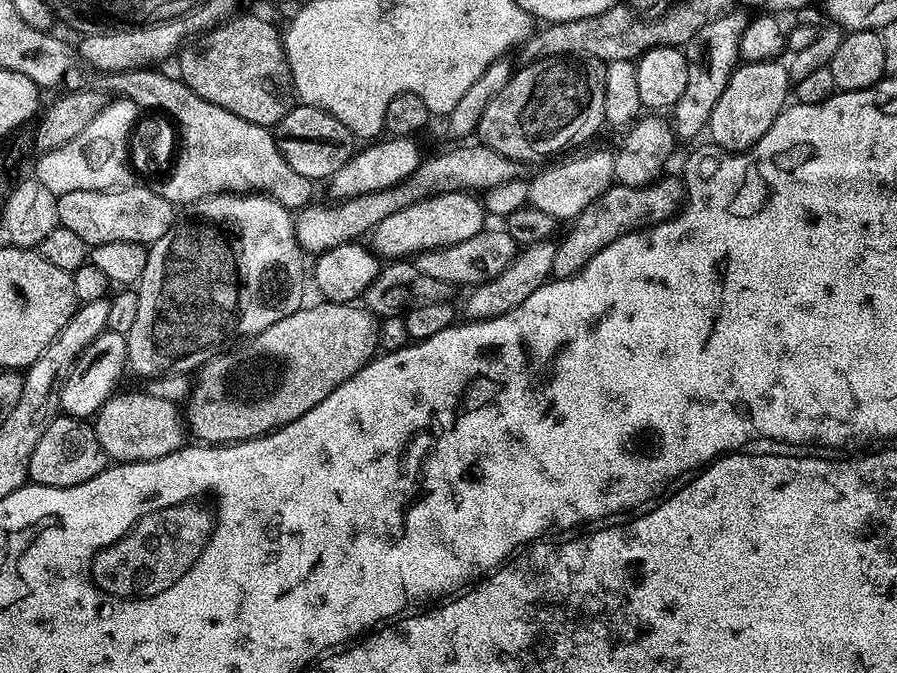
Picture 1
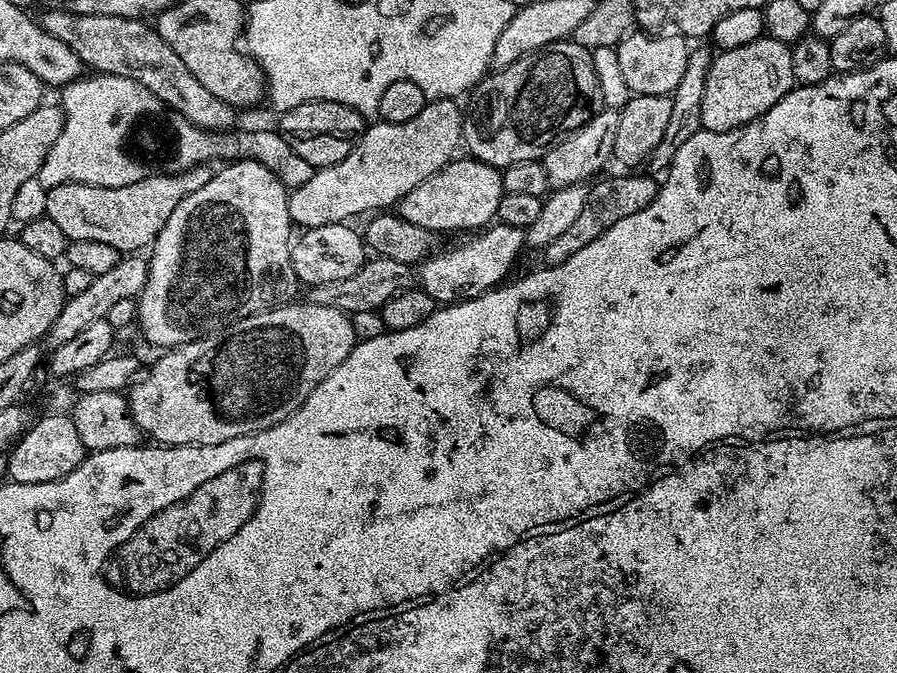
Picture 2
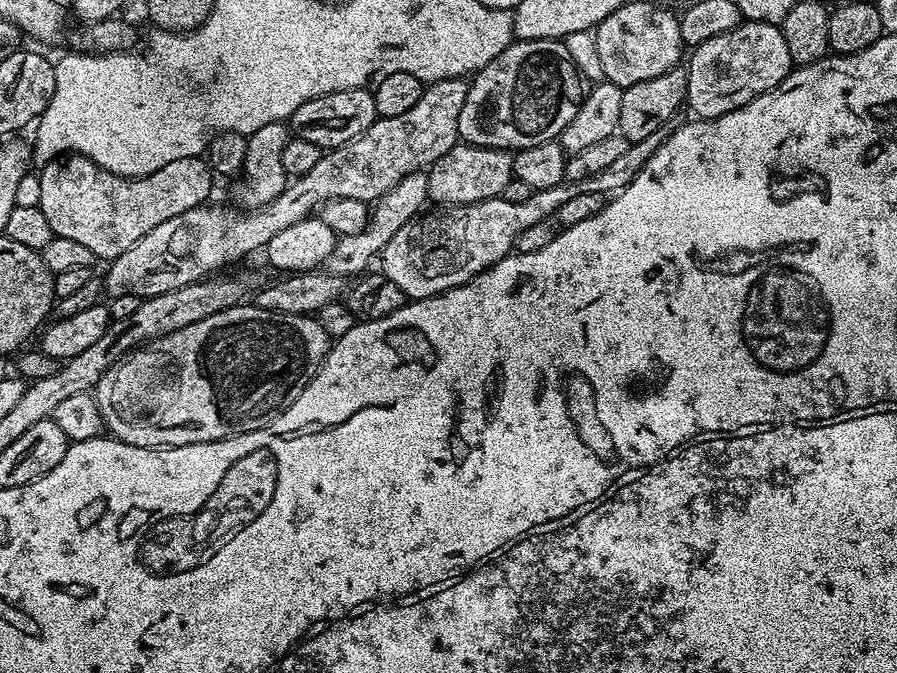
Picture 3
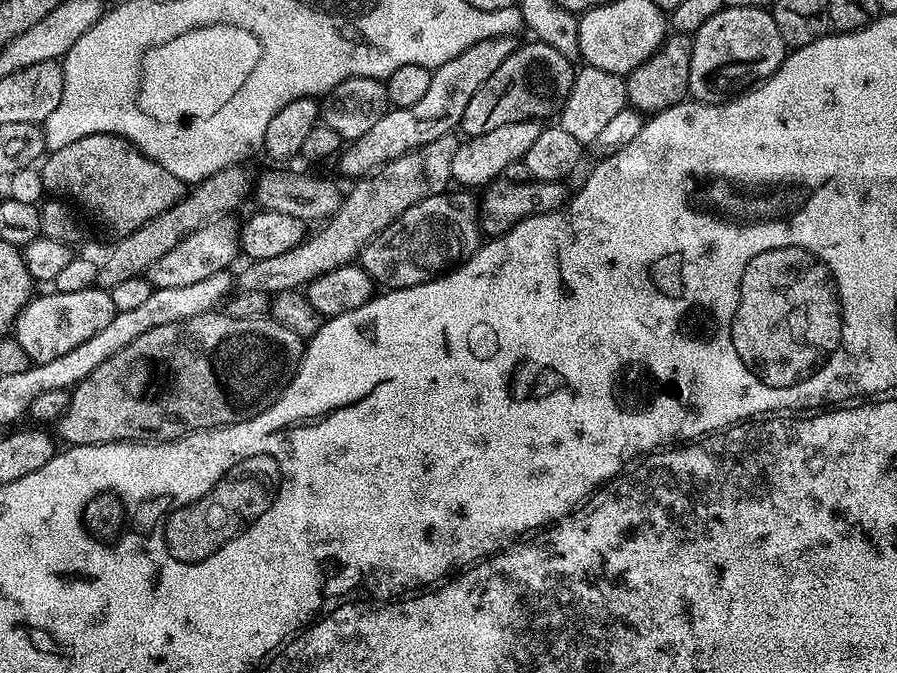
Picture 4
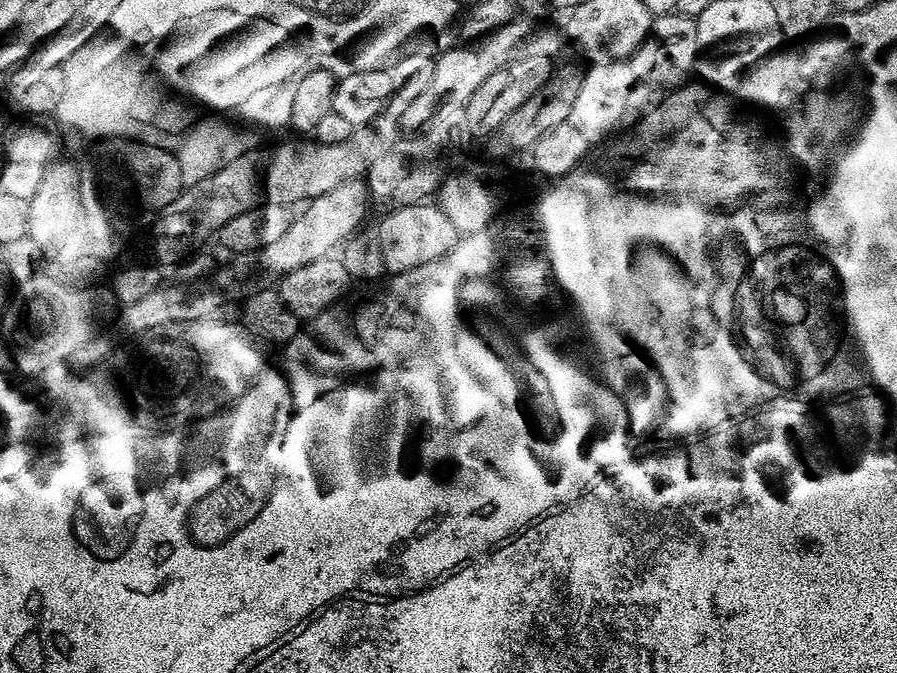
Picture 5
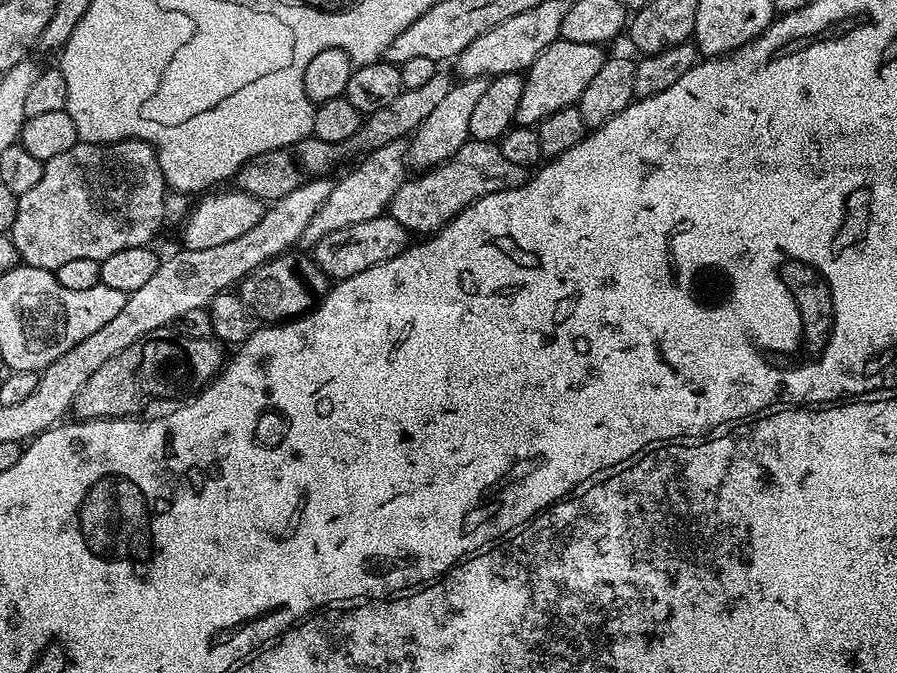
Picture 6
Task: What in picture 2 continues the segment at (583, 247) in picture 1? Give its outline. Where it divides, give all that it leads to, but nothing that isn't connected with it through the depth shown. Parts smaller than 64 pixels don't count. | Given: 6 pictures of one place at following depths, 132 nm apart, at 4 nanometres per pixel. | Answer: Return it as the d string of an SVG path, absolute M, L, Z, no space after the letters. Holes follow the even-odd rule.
M640 174L624 175L628 176L612 176L609 180L597 179L589 187L588 197L576 221L542 250L545 265L551 266L566 262L570 258L570 254L578 254L578 250L582 250L582 246L590 246L590 242L594 242L594 238L598 238L606 230L610 230L610 226L614 226L614 222L622 222L622 218L630 218L630 214L638 214L638 210L646 210L646 206L650 206L650 202L654 202L658 184L657 181L651 180L651 178L653 179L651 175L648 175L649 177L636 176Z

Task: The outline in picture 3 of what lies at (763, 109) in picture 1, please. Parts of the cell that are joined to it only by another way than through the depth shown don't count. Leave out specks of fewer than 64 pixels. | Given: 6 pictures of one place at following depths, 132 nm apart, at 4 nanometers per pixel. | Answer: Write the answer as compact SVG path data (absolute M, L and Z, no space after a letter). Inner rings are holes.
M744 20L734 30L726 34L718 34L718 38L710 38L702 42L702 46L691 49L690 55L692 57L686 60L688 70L686 108L692 111L693 117L701 120L717 120L722 114L730 114L746 106L754 98L779 88L780 83L788 77L794 67L783 31L775 24L753 20Z

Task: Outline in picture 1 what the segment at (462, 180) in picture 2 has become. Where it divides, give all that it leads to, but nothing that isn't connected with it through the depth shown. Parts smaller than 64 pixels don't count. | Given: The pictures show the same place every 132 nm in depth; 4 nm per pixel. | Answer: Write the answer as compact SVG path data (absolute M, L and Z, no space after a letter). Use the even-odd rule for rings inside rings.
M471 192L427 196L422 202L414 202L414 206L406 206L406 210L398 210L398 214L390 214L390 218L382 218L370 234L370 247L385 261L403 261L415 258L421 252L454 246L466 242L466 238L474 238L474 234L485 231L484 220L483 203Z

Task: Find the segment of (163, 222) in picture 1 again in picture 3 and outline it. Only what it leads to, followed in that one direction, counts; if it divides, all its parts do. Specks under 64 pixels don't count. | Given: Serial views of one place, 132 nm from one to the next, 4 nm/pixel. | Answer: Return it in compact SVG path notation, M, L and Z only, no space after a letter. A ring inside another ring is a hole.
M75 154L56 156L41 168L44 169L38 172L42 186L39 207L42 214L46 214L46 222L50 222L52 235L71 238L86 246L100 262L117 260L126 254L126 250L130 250L130 246L134 246L134 242L138 242L138 238L150 234L154 226L162 226L162 222L178 214L186 214L186 210L201 207L207 201L204 199L211 194L214 181L212 165L204 156L178 158L178 162L169 162L167 166L162 166L162 170L154 170L154 174L145 176L119 176L90 158Z

